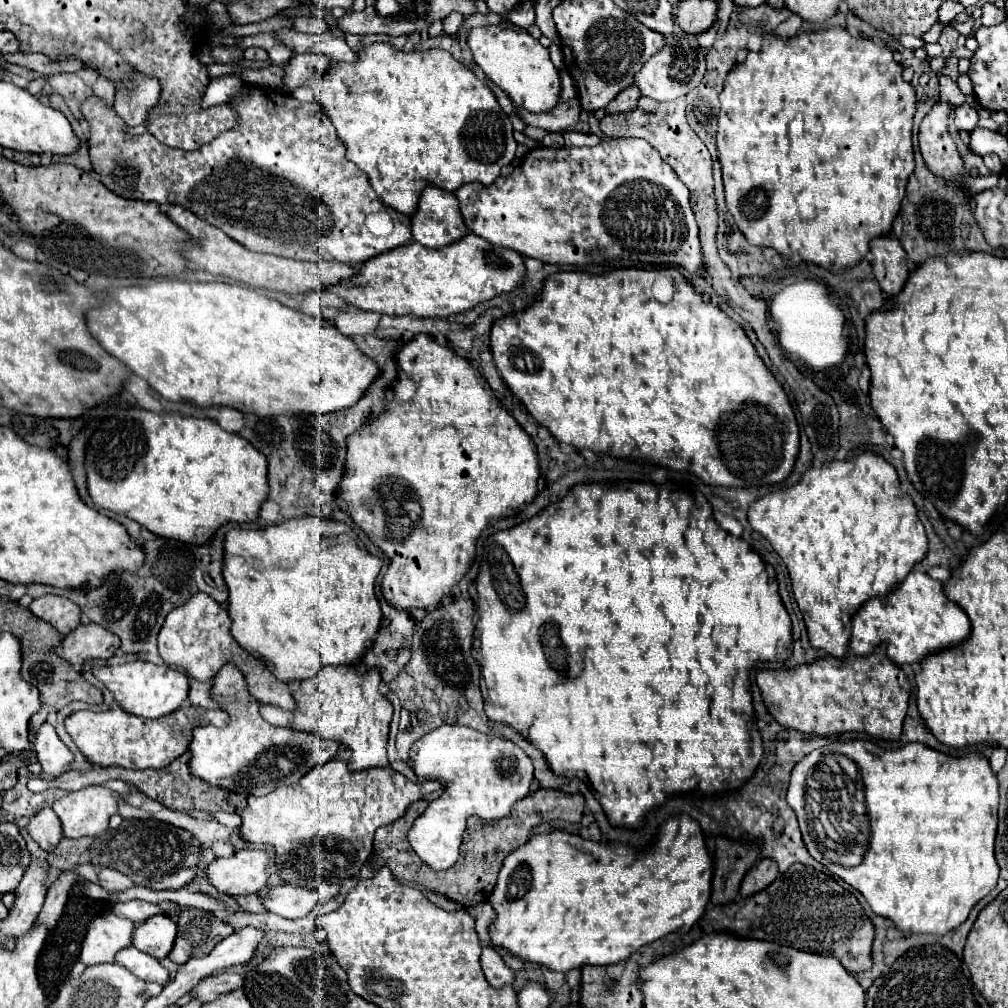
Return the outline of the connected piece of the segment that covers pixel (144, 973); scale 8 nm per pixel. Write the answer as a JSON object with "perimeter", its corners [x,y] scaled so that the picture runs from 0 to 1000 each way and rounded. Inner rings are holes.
{"perimeter":[[[123,939],[119,945],[115,945],[115,955],[131,963],[137,971],[155,973],[159,977],[167,975],[167,963],[159,957],[159,953],[137,943],[135,939]]]}

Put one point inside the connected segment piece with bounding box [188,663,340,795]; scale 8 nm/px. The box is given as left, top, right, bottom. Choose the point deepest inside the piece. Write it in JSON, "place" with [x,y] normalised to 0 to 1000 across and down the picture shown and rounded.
{"place":[250,751]}

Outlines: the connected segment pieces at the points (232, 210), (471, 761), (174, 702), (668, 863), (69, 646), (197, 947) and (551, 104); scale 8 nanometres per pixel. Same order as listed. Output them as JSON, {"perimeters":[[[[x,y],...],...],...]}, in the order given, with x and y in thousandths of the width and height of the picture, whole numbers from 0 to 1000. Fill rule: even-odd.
{"perimeters":[[[[244,84],[234,96],[228,98],[238,114],[234,128],[224,130],[192,150],[179,150],[159,142],[153,134],[141,132],[137,136],[125,132],[123,120],[113,108],[103,104],[97,96],[89,96],[81,104],[83,118],[89,122],[89,158],[99,180],[119,195],[153,199],[153,201],[173,201],[188,207],[198,217],[220,227],[226,235],[250,249],[262,249],[272,253],[282,253],[298,259],[339,259],[345,263],[361,263],[365,257],[389,249],[409,237],[407,213],[399,213],[385,205],[391,219],[391,229],[385,235],[369,233],[361,217],[367,211],[383,209],[377,195],[367,186],[365,176],[349,164],[343,154],[343,144],[335,136],[329,120],[321,108],[313,102],[298,102],[290,94],[270,90],[262,86]],[[224,164],[224,186],[202,186],[216,178],[216,172]]],[[[438,719],[431,725],[423,727],[419,733],[415,733],[407,741],[407,757],[409,757],[413,771],[437,773],[440,777],[440,787],[435,793],[427,795],[423,805],[411,814],[411,820],[405,826],[407,838],[411,840],[415,850],[419,854],[423,854],[429,862],[444,862],[452,856],[452,852],[456,848],[458,826],[462,822],[464,811],[472,809],[480,814],[492,814],[492,813],[506,809],[508,799],[524,789],[526,777],[530,773],[528,755],[524,753],[524,749],[518,743],[514,743],[514,739],[510,739],[504,733],[482,729],[482,727],[476,727],[466,721],[458,721],[458,719]]],[[[133,656],[123,660],[111,660],[111,662],[93,660],[91,668],[97,676],[103,678],[103,682],[113,689],[113,695],[125,707],[131,707],[143,713],[163,711],[175,705],[187,693],[187,672],[175,662],[167,662],[167,660],[157,662],[147,656]]],[[[673,809],[673,811],[667,811],[665,814],[661,814],[655,820],[653,838],[649,838],[647,842],[643,842],[639,846],[631,846],[619,838],[599,840],[597,836],[589,836],[589,834],[581,834],[581,832],[575,832],[573,836],[567,836],[567,840],[565,840],[565,830],[552,826],[552,824],[544,826],[544,828],[528,828],[524,836],[520,836],[518,840],[514,840],[510,846],[506,846],[500,852],[498,862],[494,866],[492,882],[488,884],[488,888],[484,892],[488,902],[492,904],[492,912],[484,918],[486,934],[490,936],[490,939],[500,939],[504,945],[508,945],[520,953],[534,955],[552,965],[563,965],[567,961],[575,961],[577,957],[609,957],[609,955],[623,951],[637,938],[647,936],[663,926],[669,926],[669,924],[681,926],[698,906],[698,900],[704,892],[704,874],[706,874],[706,852],[700,842],[700,834],[694,824],[694,818],[685,809]]],[[[87,618],[87,620],[77,620],[71,628],[67,628],[62,634],[62,646],[58,646],[56,642],[56,648],[62,654],[65,654],[69,660],[79,662],[85,654],[109,654],[117,642],[119,642],[119,634],[113,628],[107,628],[107,624],[99,624],[99,620]]],[[[183,902],[177,908],[177,928],[167,951],[181,957],[188,949],[206,947],[230,924],[232,922],[228,918],[216,914],[210,906],[192,906],[188,902]]],[[[470,27],[464,33],[464,45],[472,64],[508,98],[512,106],[526,112],[542,112],[554,104],[558,90],[554,68],[548,64],[544,49],[538,47],[530,37],[524,37],[518,27]]]]}

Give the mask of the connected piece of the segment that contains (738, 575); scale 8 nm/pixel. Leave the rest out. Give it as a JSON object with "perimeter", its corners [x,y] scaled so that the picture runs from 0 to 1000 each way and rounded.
{"perimeter":[[[647,479],[571,481],[552,499],[554,505],[546,501],[524,519],[504,527],[492,527],[484,535],[476,559],[476,570],[472,576],[476,598],[470,626],[470,648],[478,664],[476,684],[482,709],[488,715],[512,723],[524,737],[536,743],[552,769],[581,773],[607,820],[623,822],[639,818],[643,805],[653,803],[667,787],[683,787],[692,781],[696,788],[710,789],[734,783],[742,773],[746,773],[758,749],[758,741],[752,719],[746,717],[748,701],[744,688],[744,666],[750,658],[770,656],[780,652],[786,644],[784,610],[774,596],[766,561],[748,549],[738,535],[720,529],[712,521],[696,489],[688,491],[661,481],[651,483]]]}

